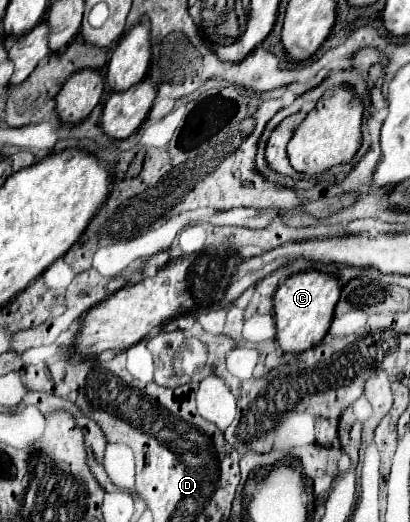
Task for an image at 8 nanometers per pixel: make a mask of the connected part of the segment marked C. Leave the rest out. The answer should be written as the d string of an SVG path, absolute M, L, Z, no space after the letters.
M303 271L297 275L291 275L275 293L273 299L273 317L277 325L277 345L285 353L301 353L325 337L329 331L329 325L333 321L333 311L339 301L339 281L327 273L319 271Z

